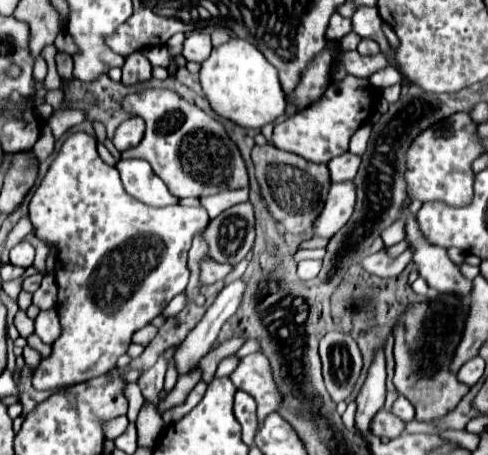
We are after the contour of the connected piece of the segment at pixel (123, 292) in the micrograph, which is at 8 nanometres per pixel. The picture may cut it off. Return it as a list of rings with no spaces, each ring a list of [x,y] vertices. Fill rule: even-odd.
[[[73,133],[57,153],[47,175],[35,189],[29,203],[29,217],[35,235],[57,247],[55,277],[59,285],[57,313],[61,335],[51,347],[51,355],[39,363],[33,375],[37,391],[53,391],[59,387],[77,385],[93,377],[109,373],[117,359],[127,353],[131,335],[149,325],[167,303],[185,291],[189,283],[187,251],[193,237],[209,225],[209,215],[203,207],[173,205],[167,209],[151,209],[129,197],[119,181],[119,173],[107,165],[97,153],[95,137],[87,133]],[[143,283],[147,289],[147,305],[143,307]]]

